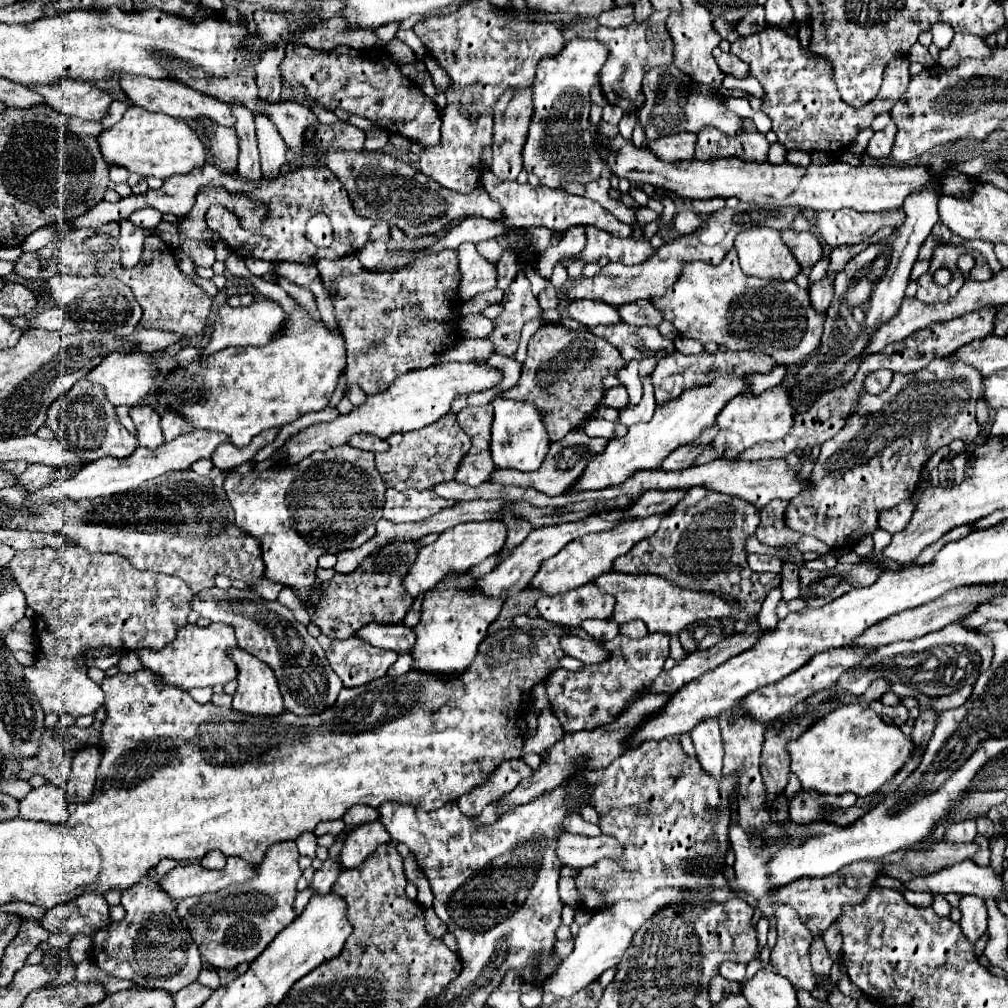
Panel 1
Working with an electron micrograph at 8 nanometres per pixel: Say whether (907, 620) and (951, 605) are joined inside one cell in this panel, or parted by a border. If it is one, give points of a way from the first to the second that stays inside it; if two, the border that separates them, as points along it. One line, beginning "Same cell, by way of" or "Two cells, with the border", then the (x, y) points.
Same cell, by way of (929, 609)

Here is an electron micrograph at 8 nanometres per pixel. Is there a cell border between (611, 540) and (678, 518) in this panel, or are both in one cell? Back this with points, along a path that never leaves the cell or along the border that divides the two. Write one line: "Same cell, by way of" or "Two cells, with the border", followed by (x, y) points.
Two cells, with the border (613, 570), (613, 563), (619, 557), (628, 553), (641, 539), (657, 532), (659, 525), (664, 519), (664, 514)

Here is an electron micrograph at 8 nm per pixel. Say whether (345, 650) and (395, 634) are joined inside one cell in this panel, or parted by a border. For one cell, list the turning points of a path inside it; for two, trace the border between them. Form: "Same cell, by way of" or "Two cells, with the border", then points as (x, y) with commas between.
Two cells, with the border (354, 636), (365, 643), (370, 643), (373, 647), (393, 650), (396, 651), (396, 654), (399, 654)

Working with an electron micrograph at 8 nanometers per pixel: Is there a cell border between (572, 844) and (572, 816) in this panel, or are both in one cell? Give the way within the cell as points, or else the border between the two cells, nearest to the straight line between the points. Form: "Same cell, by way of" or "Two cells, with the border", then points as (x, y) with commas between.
Two cells, with the border (561, 829), (566, 832), (571, 832), (574, 834), (585, 834), (588, 836), (599, 836), (602, 834)

